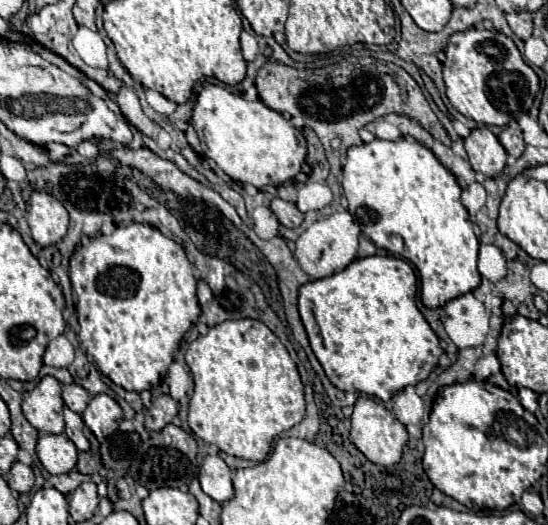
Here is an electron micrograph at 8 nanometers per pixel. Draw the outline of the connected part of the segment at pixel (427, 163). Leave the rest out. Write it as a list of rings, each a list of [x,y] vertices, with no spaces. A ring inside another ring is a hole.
[[[402,136],[396,142],[374,138],[370,144],[352,146],[342,168],[342,188],[348,200],[348,212],[358,222],[362,232],[378,248],[402,256],[418,268],[420,292],[426,308],[440,308],[480,284],[480,274],[476,270],[478,238],[472,230],[468,210],[460,202],[462,188],[456,176],[440,164],[426,144],[414,140],[412,136]]]

